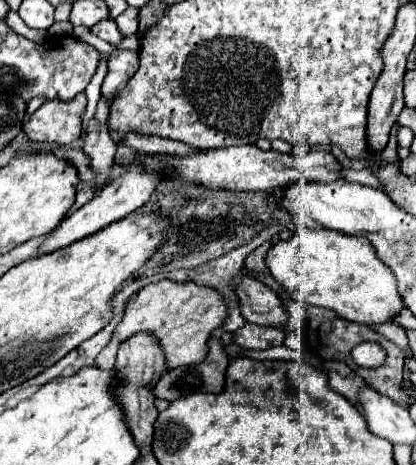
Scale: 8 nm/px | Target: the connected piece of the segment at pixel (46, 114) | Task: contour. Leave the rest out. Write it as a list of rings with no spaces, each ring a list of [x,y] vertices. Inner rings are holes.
[[[79,93],[71,101],[45,101],[25,123],[23,131],[33,143],[57,143],[71,145],[81,137],[85,93]]]

